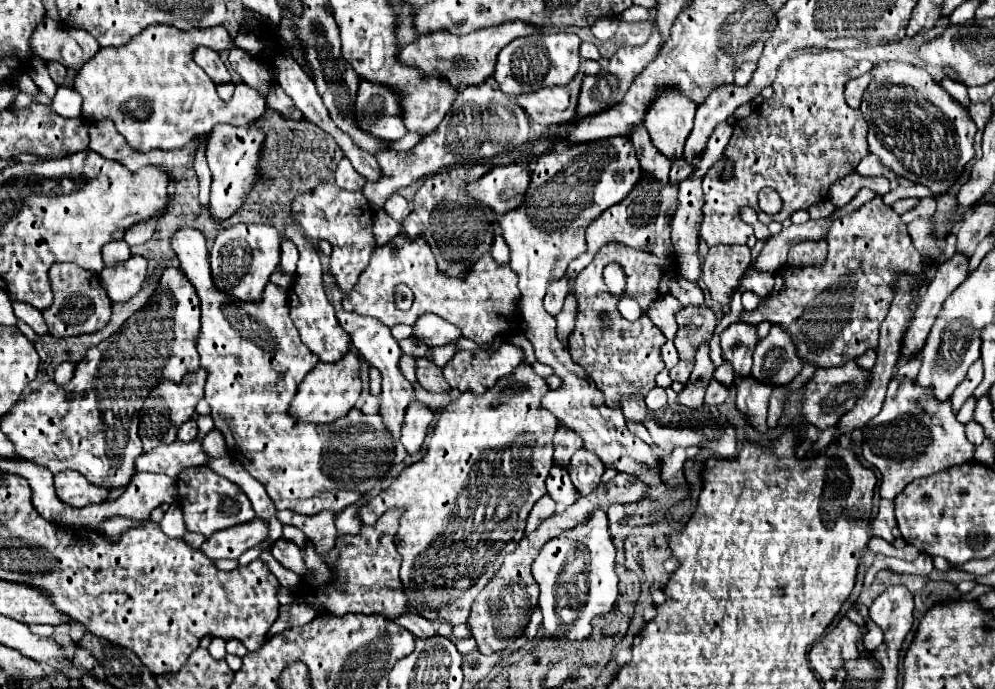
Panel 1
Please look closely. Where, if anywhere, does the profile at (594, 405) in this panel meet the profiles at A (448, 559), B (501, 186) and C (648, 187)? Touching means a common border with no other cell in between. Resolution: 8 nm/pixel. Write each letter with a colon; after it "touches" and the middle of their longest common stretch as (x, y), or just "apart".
A: touches (546, 409)
B: touches (523, 198)
C: touches (599, 216)

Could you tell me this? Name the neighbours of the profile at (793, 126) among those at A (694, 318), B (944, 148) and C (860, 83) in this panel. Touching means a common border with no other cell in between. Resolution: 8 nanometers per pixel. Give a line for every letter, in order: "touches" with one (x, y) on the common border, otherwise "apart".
A: apart
B: touches (867, 130)
C: touches (846, 99)

